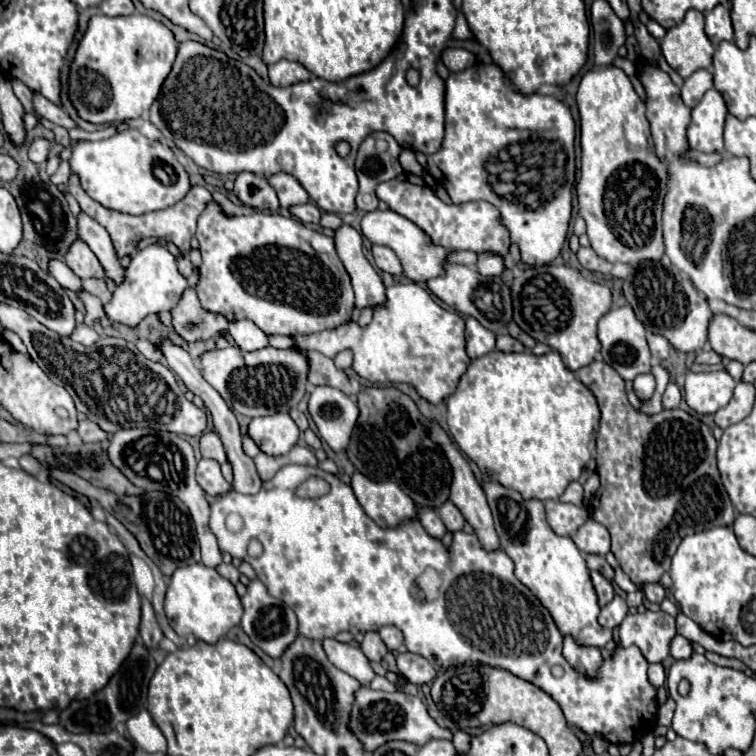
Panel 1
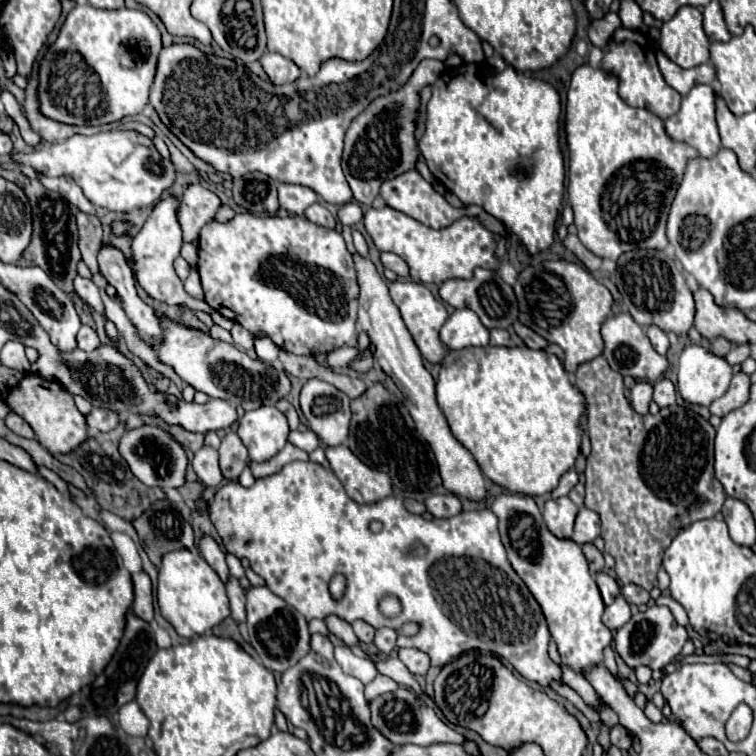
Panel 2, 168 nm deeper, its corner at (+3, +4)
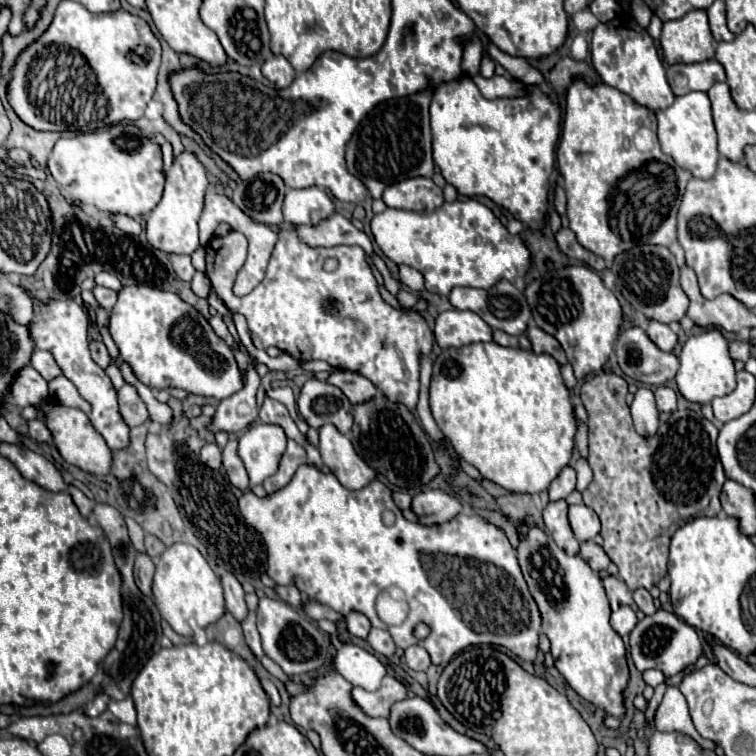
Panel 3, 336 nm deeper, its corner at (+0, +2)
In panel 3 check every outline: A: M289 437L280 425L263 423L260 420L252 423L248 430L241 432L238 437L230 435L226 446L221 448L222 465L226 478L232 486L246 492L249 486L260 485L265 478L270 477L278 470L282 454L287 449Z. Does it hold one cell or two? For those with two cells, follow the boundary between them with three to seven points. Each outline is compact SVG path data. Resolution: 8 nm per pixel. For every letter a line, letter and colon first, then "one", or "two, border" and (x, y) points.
A: two, border (238, 437), (237, 453), (247, 472), (249, 485)

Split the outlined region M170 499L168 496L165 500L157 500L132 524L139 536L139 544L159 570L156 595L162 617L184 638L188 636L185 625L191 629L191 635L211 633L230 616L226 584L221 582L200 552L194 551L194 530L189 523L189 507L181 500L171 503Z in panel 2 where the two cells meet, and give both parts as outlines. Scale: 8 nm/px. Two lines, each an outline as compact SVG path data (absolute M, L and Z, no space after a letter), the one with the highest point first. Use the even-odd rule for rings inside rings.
M168 496L165 500L157 500L141 517L132 521L140 539L139 544L156 568L161 566L165 554L171 551L194 550L194 530L189 523L191 511L185 502L178 500L179 503L171 503L170 499Z
M177 550L165 554L158 568L157 603L162 617L181 637L187 637L185 625L191 629L191 635L211 633L212 629L230 616L230 602L226 584L221 582L209 563L194 550Z

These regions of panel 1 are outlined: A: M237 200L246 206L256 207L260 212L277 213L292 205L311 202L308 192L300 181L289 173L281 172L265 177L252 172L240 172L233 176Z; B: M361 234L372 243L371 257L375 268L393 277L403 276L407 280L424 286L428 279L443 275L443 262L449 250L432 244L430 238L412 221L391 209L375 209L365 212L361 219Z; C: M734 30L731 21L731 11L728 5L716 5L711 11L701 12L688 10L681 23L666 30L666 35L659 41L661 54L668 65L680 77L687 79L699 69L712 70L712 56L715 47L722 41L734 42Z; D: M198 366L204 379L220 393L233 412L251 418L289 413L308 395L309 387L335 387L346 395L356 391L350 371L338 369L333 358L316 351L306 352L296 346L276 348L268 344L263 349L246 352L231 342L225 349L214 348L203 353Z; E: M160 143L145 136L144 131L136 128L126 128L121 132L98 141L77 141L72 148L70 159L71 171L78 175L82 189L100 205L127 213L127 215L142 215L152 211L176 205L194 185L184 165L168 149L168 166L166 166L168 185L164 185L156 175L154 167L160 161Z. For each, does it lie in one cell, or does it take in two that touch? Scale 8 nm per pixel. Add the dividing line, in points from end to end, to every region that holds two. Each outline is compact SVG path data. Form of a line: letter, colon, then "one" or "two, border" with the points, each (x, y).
A: two, border (267, 177), (267, 182), (275, 192), (281, 208)
B: two, border (373, 244), (383, 244), (395, 254), (400, 261), (403, 275)
C: two, border (704, 13), (703, 30), (714, 48)
D: two, border (306, 352), (309, 362), (307, 375), (309, 386)
E: one

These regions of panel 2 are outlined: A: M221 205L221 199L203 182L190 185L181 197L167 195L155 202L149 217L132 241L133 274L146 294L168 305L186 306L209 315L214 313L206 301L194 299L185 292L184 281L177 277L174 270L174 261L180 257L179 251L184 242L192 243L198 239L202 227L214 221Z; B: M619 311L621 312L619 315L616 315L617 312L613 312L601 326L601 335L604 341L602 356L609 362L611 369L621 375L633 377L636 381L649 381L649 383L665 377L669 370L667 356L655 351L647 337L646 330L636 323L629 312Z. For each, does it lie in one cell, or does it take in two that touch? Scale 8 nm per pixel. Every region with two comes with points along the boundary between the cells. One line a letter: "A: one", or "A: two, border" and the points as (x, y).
A: two, border (180, 197), (176, 215), (184, 241)
B: one

